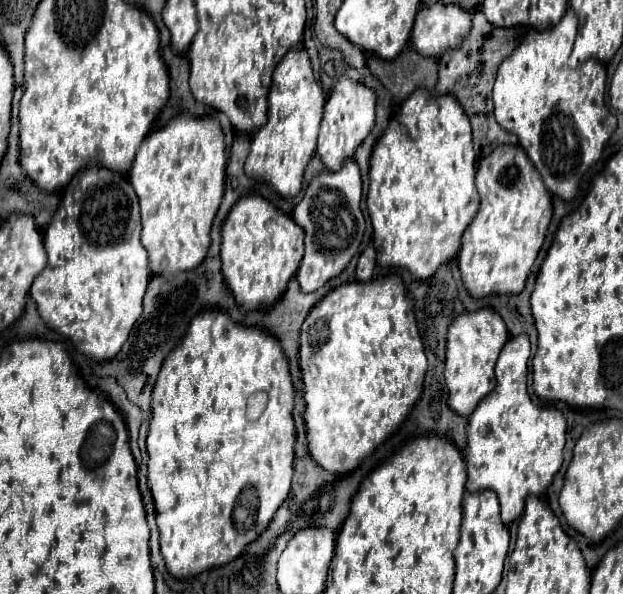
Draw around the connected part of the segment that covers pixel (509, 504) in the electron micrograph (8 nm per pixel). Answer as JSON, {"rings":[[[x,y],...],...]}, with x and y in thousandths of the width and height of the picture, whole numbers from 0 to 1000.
{"rings":[[[846,562],[820,566],[811,576],[795,616],[798,650],[766,680],[750,717],[750,825],[791,825],[801,835],[804,875],[811,882],[823,879],[839,862],[849,832],[875,832],[904,781],[910,714],[894,687],[865,687],[852,677],[843,650],[849,596]]]}

